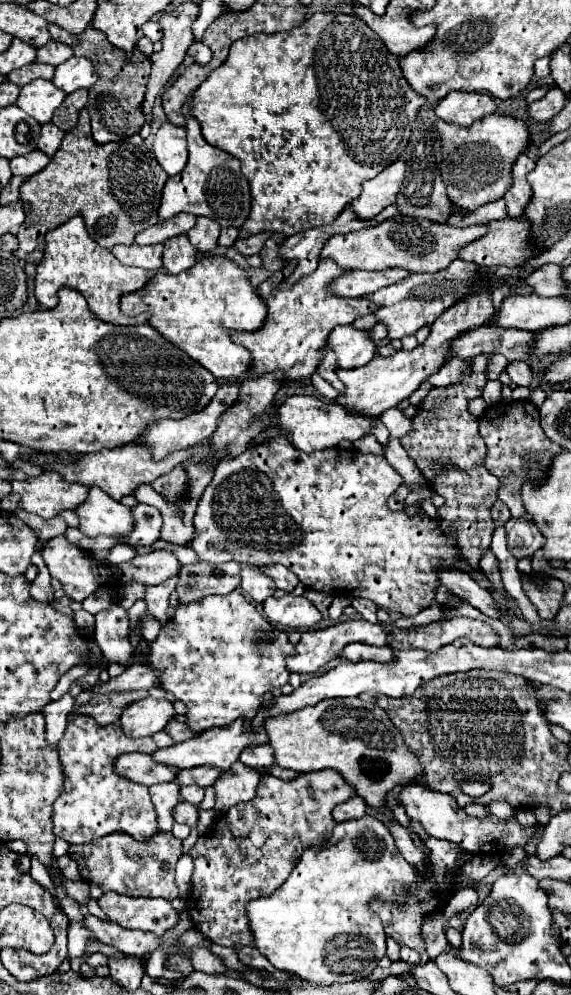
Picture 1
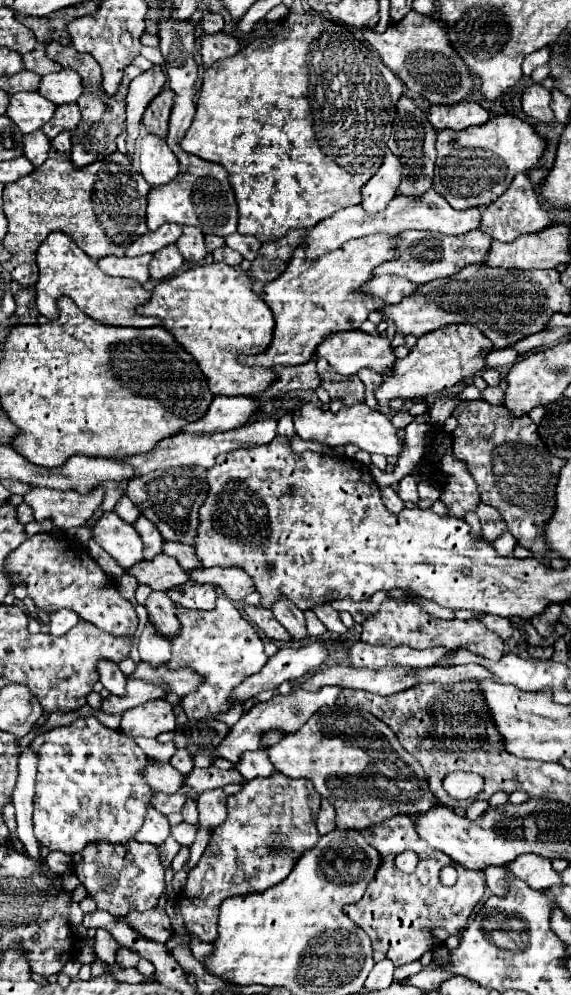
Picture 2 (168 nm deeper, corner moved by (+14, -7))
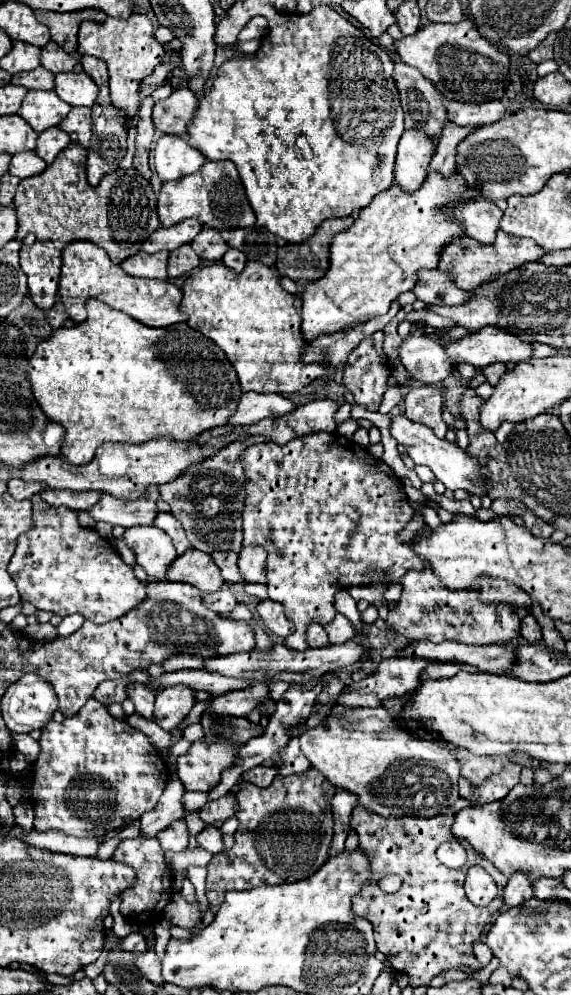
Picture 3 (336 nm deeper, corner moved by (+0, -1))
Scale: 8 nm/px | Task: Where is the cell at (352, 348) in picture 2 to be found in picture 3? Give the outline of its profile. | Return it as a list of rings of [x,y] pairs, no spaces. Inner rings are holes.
[[[423,336],[405,338],[399,344],[397,354],[411,378],[421,384],[441,382],[453,370],[451,358],[443,354],[443,348],[435,340],[427,340]]]

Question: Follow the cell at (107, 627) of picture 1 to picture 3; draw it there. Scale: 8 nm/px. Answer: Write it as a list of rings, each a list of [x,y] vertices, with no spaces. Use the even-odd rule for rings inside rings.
[[[133,682],[127,686],[127,694],[129,694],[129,700],[135,704],[135,710],[137,710],[141,716],[151,718],[155,694],[153,694],[145,684],[133,684]]]

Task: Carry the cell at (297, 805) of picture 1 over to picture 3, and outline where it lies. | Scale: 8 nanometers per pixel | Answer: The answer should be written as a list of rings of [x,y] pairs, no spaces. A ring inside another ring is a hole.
[[[309,768],[301,774],[291,776],[277,776],[271,786],[259,788],[251,782],[243,782],[241,790],[237,792],[239,802],[239,828],[235,832],[235,846],[229,852],[215,854],[213,860],[207,864],[207,900],[209,910],[215,914],[231,890],[249,890],[263,884],[287,884],[309,878],[329,856],[331,836],[333,836],[333,814],[331,814],[331,798],[335,788],[319,770]]]

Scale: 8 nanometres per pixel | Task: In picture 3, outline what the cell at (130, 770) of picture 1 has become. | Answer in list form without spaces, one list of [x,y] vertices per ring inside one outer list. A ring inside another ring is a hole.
[[[203,740],[191,744],[185,756],[177,758],[177,776],[181,778],[185,790],[209,790],[219,782],[225,768],[233,764],[239,752],[239,744],[221,742],[207,746]]]

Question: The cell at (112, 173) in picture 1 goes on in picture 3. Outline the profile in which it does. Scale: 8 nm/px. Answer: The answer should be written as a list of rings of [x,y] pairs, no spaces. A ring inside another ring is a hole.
[[[69,144],[67,150],[63,150],[55,158],[55,162],[49,164],[41,174],[21,180],[17,186],[17,192],[15,192],[13,206],[15,206],[17,218],[19,218],[17,238],[21,240],[27,234],[35,234],[35,238],[37,238],[37,242],[33,246],[21,248],[21,252],[19,252],[21,270],[29,278],[29,292],[31,292],[33,302],[43,310],[49,310],[55,302],[57,282],[59,282],[59,252],[69,242],[91,240],[109,254],[111,262],[121,264],[131,254],[139,252],[141,244],[161,226],[161,222],[157,218],[157,196],[153,192],[151,182],[147,182],[147,178],[143,178],[141,174],[135,174],[135,172],[133,174],[111,172],[111,174],[105,174],[97,186],[91,186],[87,182],[87,174],[85,174],[85,154],[83,152],[87,152],[83,146]]]

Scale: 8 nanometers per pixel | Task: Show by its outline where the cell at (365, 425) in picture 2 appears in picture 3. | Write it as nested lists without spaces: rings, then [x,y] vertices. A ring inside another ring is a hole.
[[[397,414],[397,416],[391,418],[391,436],[399,442],[399,446],[405,448],[405,452],[411,456],[411,460],[415,464],[429,466],[431,472],[437,476],[437,480],[441,480],[445,484],[445,488],[449,488],[449,490],[463,488],[463,490],[467,490],[475,496],[485,494],[485,486],[481,484],[481,476],[489,476],[489,472],[481,470],[477,466],[477,460],[469,458],[465,454],[465,450],[457,448],[457,444],[437,438],[431,428],[427,428],[423,424],[417,424],[417,422],[411,422],[405,414]]]

